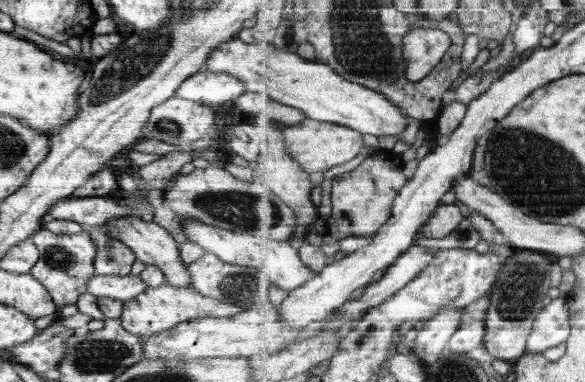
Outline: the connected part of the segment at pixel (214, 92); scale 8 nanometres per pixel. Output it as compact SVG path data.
M201 69L190 75L175 90L174 95L209 106L221 106L247 92L243 82L228 73Z

